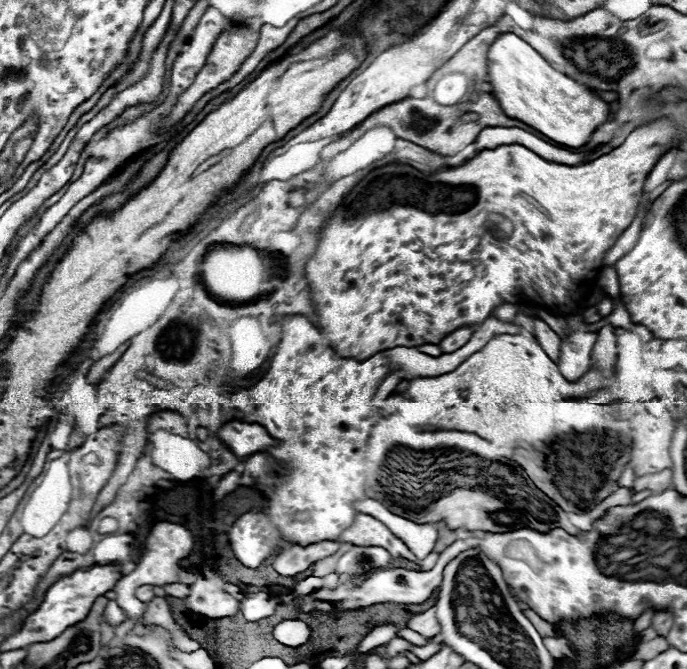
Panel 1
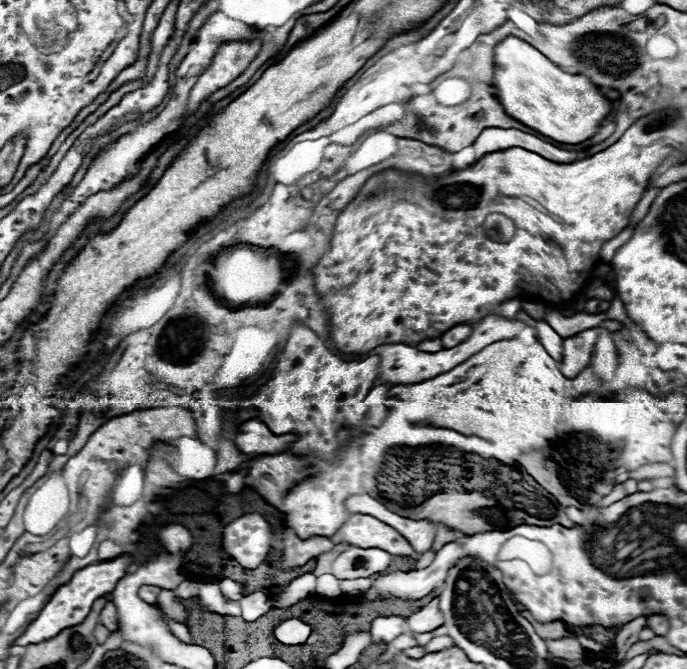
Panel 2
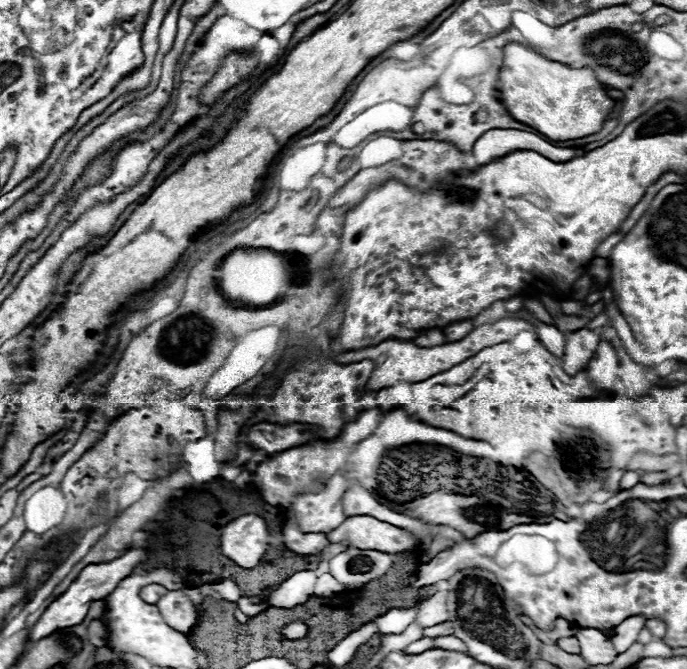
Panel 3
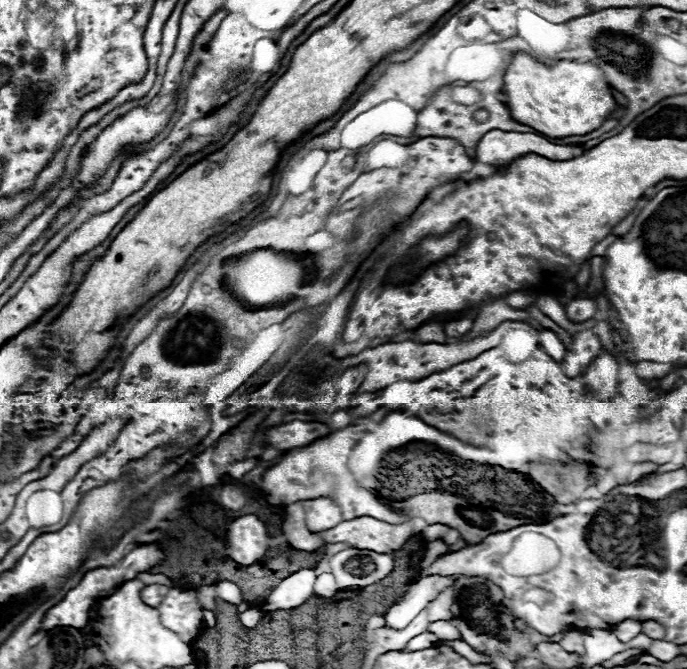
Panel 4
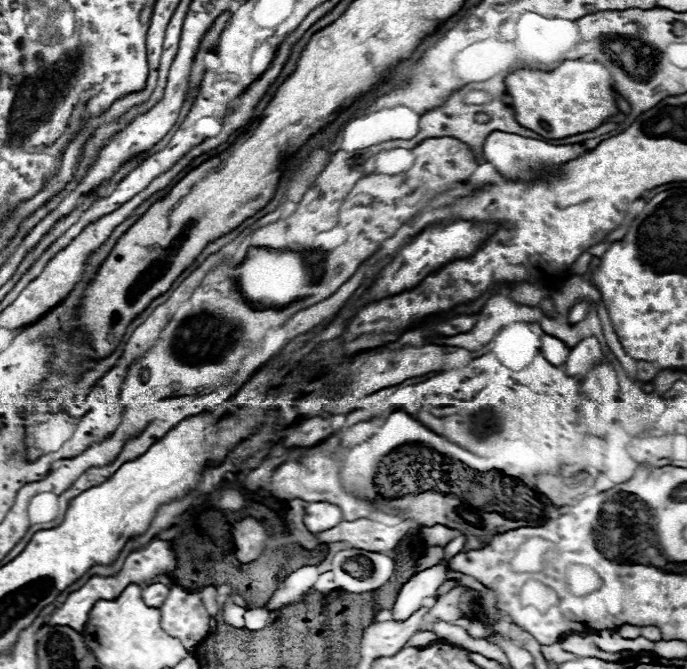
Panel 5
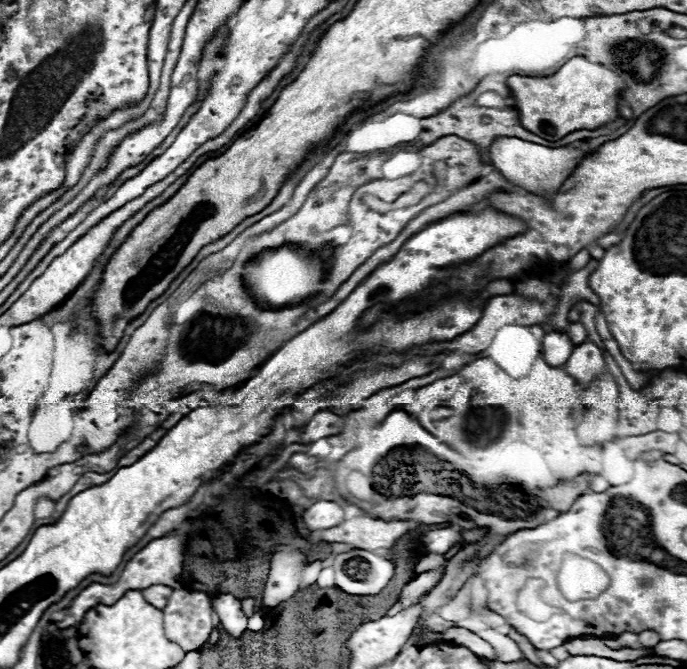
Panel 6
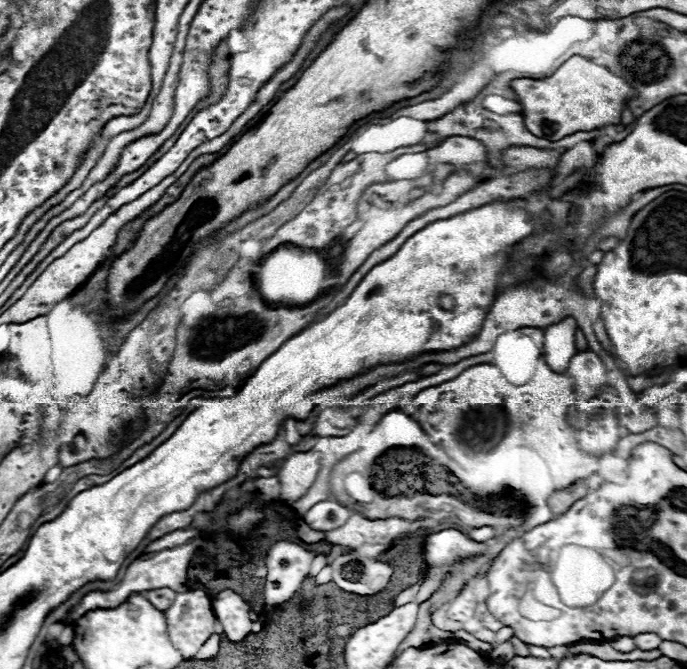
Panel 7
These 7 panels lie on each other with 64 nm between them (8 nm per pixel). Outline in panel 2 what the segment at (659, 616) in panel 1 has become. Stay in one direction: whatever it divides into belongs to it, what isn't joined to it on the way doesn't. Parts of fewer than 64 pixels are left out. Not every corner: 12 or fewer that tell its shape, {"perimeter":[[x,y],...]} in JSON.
{"perimeter":[[648,616],[648,628],[666,636],[670,624],[666,616]]}

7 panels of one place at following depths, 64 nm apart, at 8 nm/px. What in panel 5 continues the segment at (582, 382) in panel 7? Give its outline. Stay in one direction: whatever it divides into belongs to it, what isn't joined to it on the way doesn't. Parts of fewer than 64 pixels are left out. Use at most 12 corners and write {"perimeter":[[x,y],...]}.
{"perimeter":[[580,340],[564,362],[568,376],[584,376],[602,362],[600,342]]}

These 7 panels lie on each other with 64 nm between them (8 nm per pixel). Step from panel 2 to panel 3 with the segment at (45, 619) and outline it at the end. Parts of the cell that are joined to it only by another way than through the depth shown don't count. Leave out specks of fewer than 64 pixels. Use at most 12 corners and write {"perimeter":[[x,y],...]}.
{"perimeter":[[146,550],[86,566],[30,628],[36,642],[80,624],[94,600],[144,562]]}

